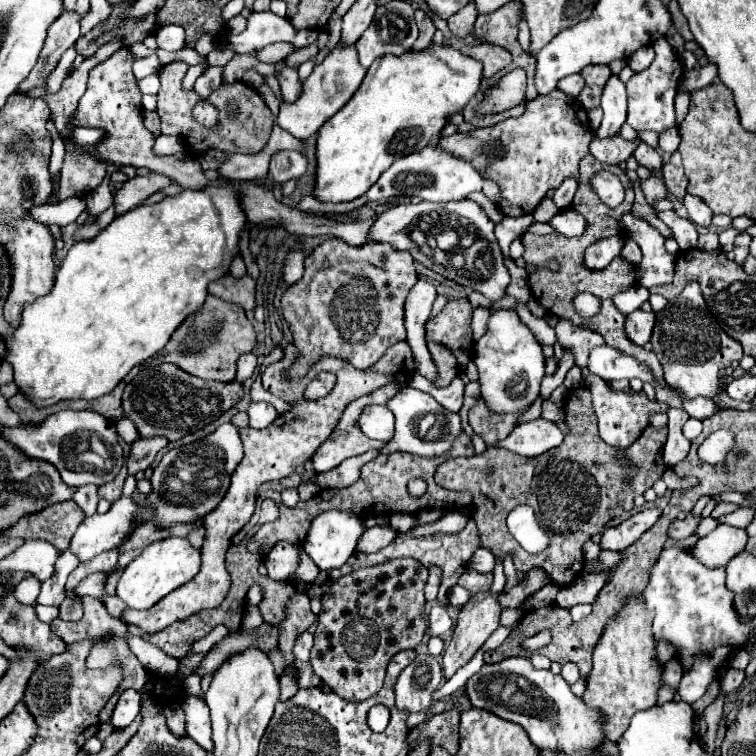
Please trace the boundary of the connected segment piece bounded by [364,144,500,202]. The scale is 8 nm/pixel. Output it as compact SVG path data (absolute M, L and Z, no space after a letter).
M430 144L420 152L412 152L408 156L400 156L394 164L372 184L372 188L364 194L368 202L384 202L392 196L420 196L428 202L450 202L450 200L464 200L470 192L484 192L492 202L500 200L498 186L486 178L482 178L472 164L440 150L440 146Z

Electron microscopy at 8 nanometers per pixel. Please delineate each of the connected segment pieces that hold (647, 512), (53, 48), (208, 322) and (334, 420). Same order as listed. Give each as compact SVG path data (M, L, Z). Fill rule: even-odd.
M644 508L640 512L636 512L634 516L630 516L628 520L624 520L618 526L610 526L600 540L600 546L604 550L624 550L630 544L634 544L648 528L652 528L656 524L656 520L660 518L662 508Z
M64 10L52 22L52 26L48 28L46 42L44 42L44 52L42 52L40 60L36 62L36 68L28 74L28 80L24 80L24 84L20 84L18 90L26 92L30 88L46 84L46 76L58 64L62 52L66 48L70 48L78 40L78 36L80 36L80 20L82 20L82 16L78 12Z
M208 296L204 312L192 316L172 334L172 364L182 370L208 380L232 382L236 376L236 362L242 354L252 352L256 346L256 332L244 310L236 304L228 304L216 296Z
M406 340L400 344L394 344L372 368L358 370L340 358L324 358L312 366L312 370L308 372L308 376L304 376L304 380L300 384L288 384L280 378L280 374L284 368L288 368L292 364L294 358L296 358L296 346L286 344L284 358L280 362L270 364L262 374L262 386L268 392L272 392L272 394L280 396L282 400L286 400L288 404L292 404L292 410L280 414L264 430L254 430L250 426L240 430L240 438L244 444L244 458L238 464L238 468L234 470L230 488L228 488L226 496L222 498L222 502L204 518L204 528L206 528L206 538L202 544L204 560L202 560L200 572L196 574L196 580L192 580L192 584L184 584L184 588L176 588L176 592L172 592L172 596L164 596L164 600L160 600L160 604L156 604L156 608L126 610L122 616L124 622L136 624L148 632L156 632L190 614L220 606L230 590L230 576L224 566L224 554L230 546L230 538L252 518L258 486L268 480L278 480L278 478L290 476L298 466L308 462L314 456L314 452L318 450L318 446L324 440L328 440L328 436L334 432L340 416L344 414L344 410L350 402L354 402L356 398L360 398L364 394L370 394L386 384L400 382L400 386L408 386L408 382L416 374L416 360L414 360L412 348L410 348L410 344L406 344ZM320 372L332 372L336 376L336 386L326 398L306 400L304 390L308 386L308 380L312 380L312 376L316 376Z

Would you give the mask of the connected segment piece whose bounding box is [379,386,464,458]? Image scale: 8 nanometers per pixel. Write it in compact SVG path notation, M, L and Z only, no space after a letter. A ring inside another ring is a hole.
M410 386L404 388L404 390L400 390L394 398L390 398L386 406L392 408L392 412L394 412L394 416L396 416L396 440L392 440L392 444L381 448L379 450L380 454L391 454L398 450L398 452L410 452L410 454L416 454L416 456L424 456L424 458L428 458L428 456L430 456L430 458L442 456L442 454L446 454L446 452L452 448L454 440L464 432L460 414L448 412L448 410L442 408L430 394L420 392L420 390L414 390L414 388L410 388ZM426 414L436 414L436 416L444 416L444 418L446 418L446 434L444 434L444 438L440 438L440 440L424 440L424 438L420 438L420 434L418 434L418 422L420 422L422 416L426 416Z

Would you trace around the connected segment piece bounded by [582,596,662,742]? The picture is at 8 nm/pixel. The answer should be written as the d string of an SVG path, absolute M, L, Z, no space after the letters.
M638 596L628 600L628 606L622 608L620 616L606 626L596 652L592 652L594 668L586 678L588 688L582 698L586 704L592 704L606 714L606 738L612 742L624 734L630 718L638 710L646 710L656 704L662 666L656 662L654 646L652 632L648 632L648 612L644 612L642 596Z

